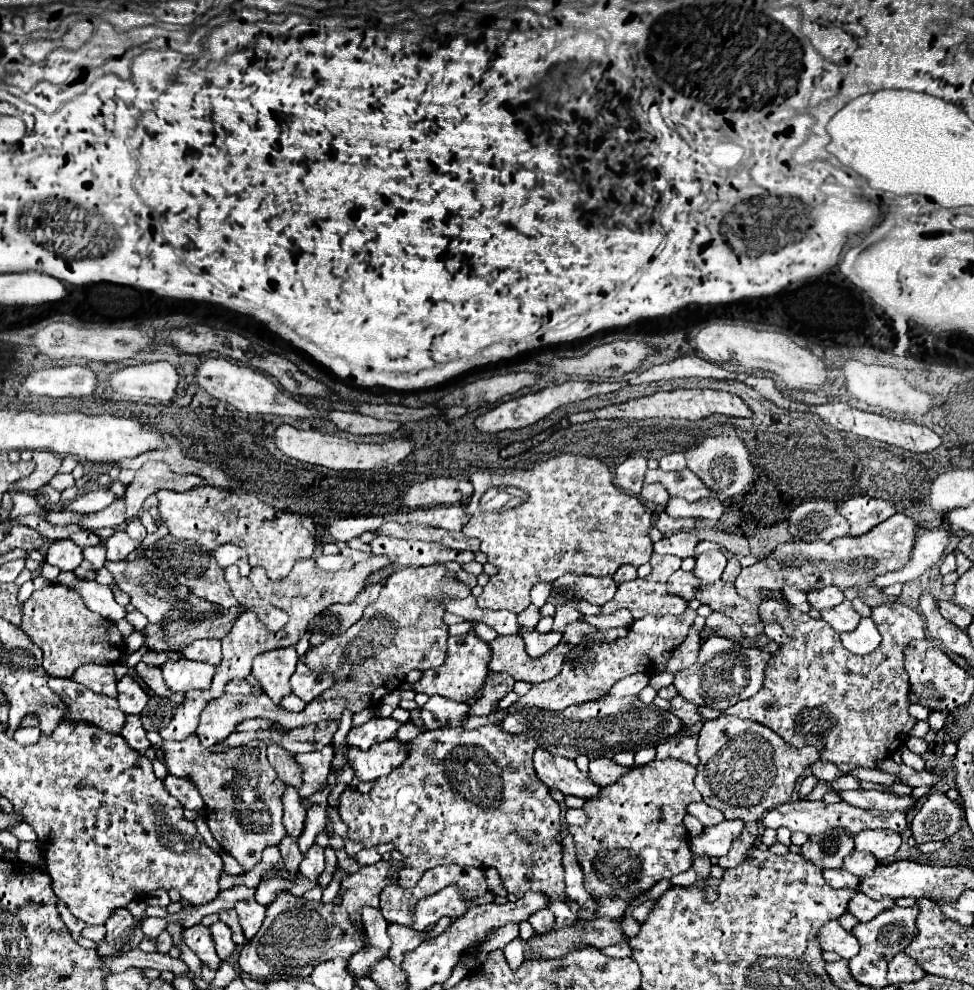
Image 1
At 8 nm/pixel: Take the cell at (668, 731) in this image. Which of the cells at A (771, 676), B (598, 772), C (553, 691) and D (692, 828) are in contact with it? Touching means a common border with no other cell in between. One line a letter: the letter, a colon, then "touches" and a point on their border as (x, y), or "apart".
A: apart
B: touches (600, 757)
C: touches (566, 707)
D: apart

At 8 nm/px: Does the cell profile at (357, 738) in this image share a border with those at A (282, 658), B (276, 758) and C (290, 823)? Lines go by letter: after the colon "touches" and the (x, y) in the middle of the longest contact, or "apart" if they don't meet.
A: apart
B: apart
C: apart

